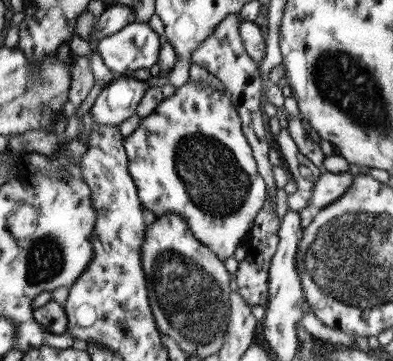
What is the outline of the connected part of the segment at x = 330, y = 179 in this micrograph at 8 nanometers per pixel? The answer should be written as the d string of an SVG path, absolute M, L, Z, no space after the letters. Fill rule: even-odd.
M348 164L348 171L328 173L322 171L312 186L307 205L311 210L319 210L336 201L348 187L355 175L359 174L358 166Z

